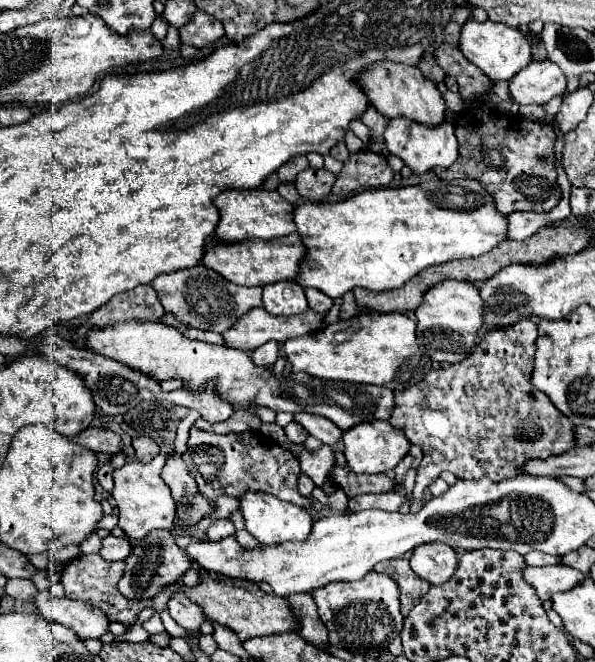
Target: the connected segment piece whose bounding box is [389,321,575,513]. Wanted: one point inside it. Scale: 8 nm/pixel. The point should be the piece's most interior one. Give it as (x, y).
(482, 416)

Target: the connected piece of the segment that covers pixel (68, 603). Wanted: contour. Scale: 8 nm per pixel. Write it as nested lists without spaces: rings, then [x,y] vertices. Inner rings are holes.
[[[45,589],[37,591],[37,595],[33,597],[33,603],[47,621],[65,625],[75,633],[79,633],[79,637],[83,639],[89,639],[89,637],[99,639],[103,633],[107,633],[109,619],[103,615],[101,609],[89,603],[73,601],[67,597],[59,599]]]

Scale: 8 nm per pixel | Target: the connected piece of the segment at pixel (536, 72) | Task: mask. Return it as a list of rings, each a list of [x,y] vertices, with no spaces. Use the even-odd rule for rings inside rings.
[[[549,59],[523,67],[511,81],[511,97],[519,105],[543,105],[553,97],[563,97],[567,87],[565,73]]]

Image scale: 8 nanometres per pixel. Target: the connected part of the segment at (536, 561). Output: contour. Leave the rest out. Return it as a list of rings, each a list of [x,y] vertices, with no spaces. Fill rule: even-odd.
[[[527,553],[523,559],[525,559],[527,565],[535,565],[535,567],[557,565],[559,563],[559,557],[551,557],[551,555],[545,555],[545,553]]]

